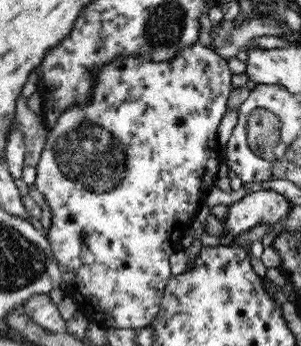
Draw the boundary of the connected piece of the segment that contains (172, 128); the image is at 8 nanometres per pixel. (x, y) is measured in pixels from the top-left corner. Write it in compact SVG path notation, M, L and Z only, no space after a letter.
M199 42L182 48L171 60L158 63L141 59L141 55L119 57L104 64L96 72L97 79L90 88L88 99L65 109L53 128L46 132L45 148L33 174L35 186L51 209L51 226L46 237L59 263L67 299L76 304L90 322L97 322L105 328L134 330L151 325L156 318L165 288L174 277L169 267L169 256L180 247L179 242L185 231L192 232L191 223L196 219L200 201L206 200L206 194L215 187L219 166L225 161L224 150L217 142L217 128L223 114L227 112L227 98L233 89L232 75L228 62L211 47L202 46Z

